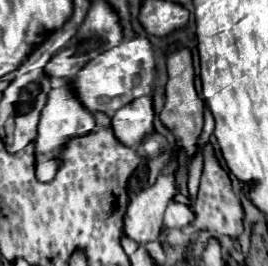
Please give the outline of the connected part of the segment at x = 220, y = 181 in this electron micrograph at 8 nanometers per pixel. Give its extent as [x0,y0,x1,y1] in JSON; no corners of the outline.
[193,143,243,239]

